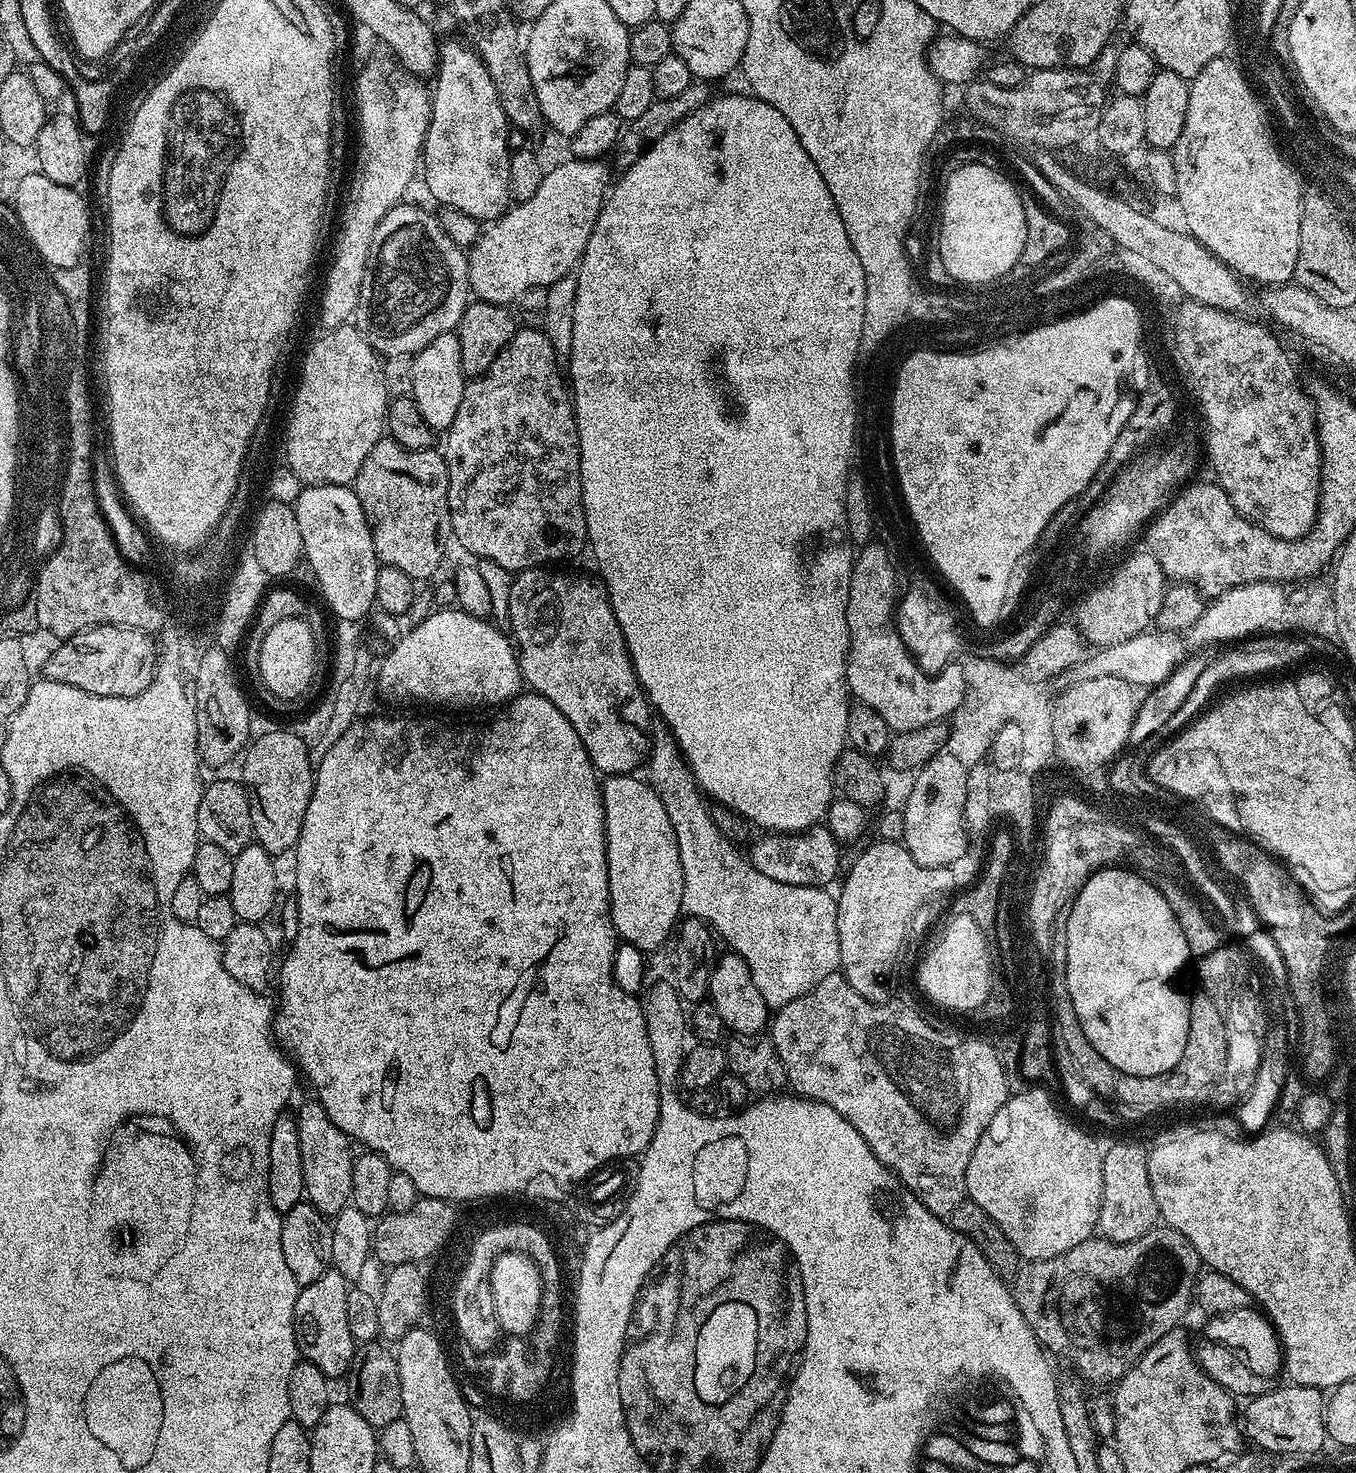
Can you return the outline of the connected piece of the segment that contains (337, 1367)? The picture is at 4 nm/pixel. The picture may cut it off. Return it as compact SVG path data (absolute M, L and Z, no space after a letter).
M330 1270L315 1282L303 1285L294 1303L293 1328L299 1355L307 1363L318 1366L318 1370L322 1370L322 1374L329 1378L349 1375L352 1355L358 1347L350 1334L350 1322L346 1319L346 1294L349 1287L350 1282L342 1273Z

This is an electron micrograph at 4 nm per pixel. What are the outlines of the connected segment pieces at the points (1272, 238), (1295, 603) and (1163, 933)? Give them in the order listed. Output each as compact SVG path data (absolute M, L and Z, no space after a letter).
M1210 64L1206 70L1202 70L1190 81L1188 86L1190 94L1190 106L1186 106L1186 124L1182 126L1182 134L1178 137L1178 142L1170 150L1174 158L1174 175L1178 178L1178 186L1174 197L1175 203L1180 203L1180 212L1184 215L1183 227L1188 235L1206 250L1210 250L1220 259L1228 268L1231 268L1237 276L1245 281L1253 282L1257 280L1260 286L1271 286L1273 284L1287 284L1295 277L1296 263L1298 262L1298 230L1296 228L1296 208L1299 204L1296 202L1296 180L1292 180L1292 171L1284 168L1284 164L1272 150L1268 131L1265 131L1264 116L1261 116L1255 100L1248 92L1248 88L1236 90L1236 93L1229 93L1228 90L1222 90L1222 66L1220 64Z
M1259 580L1249 584L1240 584L1237 588L1226 590L1215 597L1205 607L1202 618L1198 618L1190 629L1192 640L1198 647L1207 644L1227 645L1227 640L1244 642L1261 634L1296 634L1299 628L1312 628L1330 608L1330 588L1320 582L1277 582Z
M1124 866L1102 867L1099 871L1093 872L1087 881L1081 885L1075 893L1070 907L1067 909L1068 929L1063 929L1062 935L1066 940L1066 966L1065 982L1068 984L1068 1000L1072 1004L1073 1012L1077 1016L1081 1030L1092 1044L1094 1050L1110 1062L1110 1066L1124 1071L1126 1075L1158 1075L1172 1071L1179 1064L1183 1050L1186 1049L1187 1034L1190 1031L1190 1014L1188 1013L1189 997L1183 996L1176 989L1175 980L1179 978L1180 971L1190 963L1190 955L1183 933L1185 925L1174 916L1170 903L1159 892L1153 881L1145 879L1135 870L1129 870Z

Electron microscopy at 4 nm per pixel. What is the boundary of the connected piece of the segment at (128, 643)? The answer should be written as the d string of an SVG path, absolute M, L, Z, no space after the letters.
M116 624L91 625L67 637L44 664L43 675L52 681L74 686L99 697L136 697L155 676L155 657L150 657L151 635L136 628L118 627Z

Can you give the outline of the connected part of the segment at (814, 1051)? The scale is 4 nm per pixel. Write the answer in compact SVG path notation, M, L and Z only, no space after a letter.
M837 971L822 978L822 982L818 982L814 990L802 994L802 998L794 998L794 1002L786 1002L786 1006L775 1009L770 1020L770 1039L774 1050L778 1050L778 1058L782 1058L787 1087L805 1100L817 1100L838 1110L838 1114L842 1114L842 1118L846 1118L846 1122L850 1122L850 1126L854 1126L854 1130L862 1134L866 1146L874 1150L878 1162L885 1164L897 1181L924 1203L926 1210L930 1210L935 1216L948 1218L951 1217L954 1206L966 1199L966 1166L970 1166L970 1154L974 1154L978 1138L982 1138L986 1126L990 1126L990 1118L994 1118L994 1114L998 1114L1000 1107L1008 1100L1004 1096L1000 1064L996 1064L996 1056L992 1056L992 1052L988 1052L988 1047L984 1048L984 1044L978 1044L976 1040L964 1040L963 1035L936 1036L934 1024L928 1020L924 1021L910 1005L903 1004L900 1000L892 1003L875 1004L862 998L862 994L858 994L858 990L854 990L854 986L850 986L850 982L846 982L843 974Z

